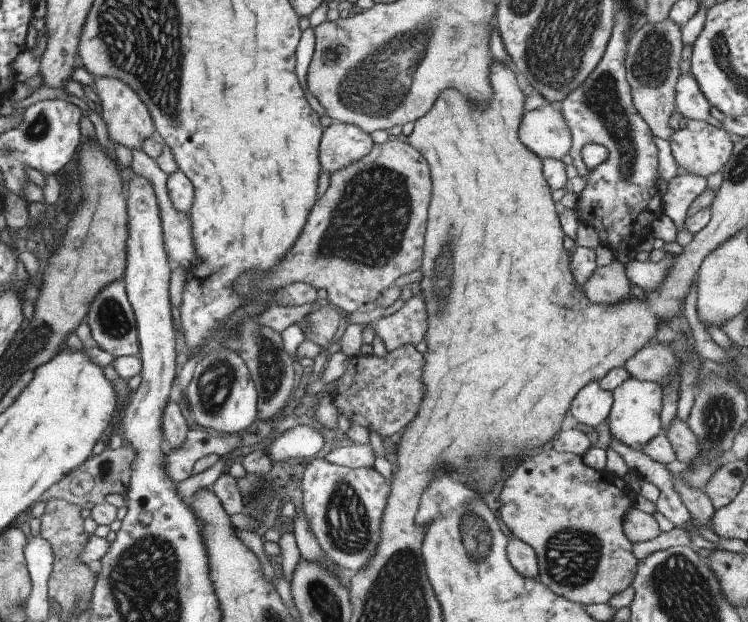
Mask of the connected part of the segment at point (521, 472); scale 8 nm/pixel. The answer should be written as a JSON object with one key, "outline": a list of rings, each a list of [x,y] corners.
{"outline":[[[579,430],[569,432],[559,432],[555,435],[550,444],[545,444],[541,452],[535,453],[533,456],[527,456],[527,458],[521,460],[514,470],[505,479],[505,483],[501,488],[500,502],[499,502],[499,516],[503,521],[503,524],[507,526],[512,536],[522,540],[525,544],[528,544],[536,554],[537,565],[537,578],[547,587],[554,595],[565,597],[571,602],[579,603],[585,606],[586,604],[607,603],[610,598],[613,598],[616,594],[619,594],[622,590],[625,590],[633,580],[637,559],[632,553],[632,544],[629,539],[624,535],[622,531],[622,520],[624,514],[633,507],[633,490],[623,483],[614,473],[610,473],[605,470],[595,470],[585,466],[582,461],[582,454],[589,448],[589,440],[587,435]]]}

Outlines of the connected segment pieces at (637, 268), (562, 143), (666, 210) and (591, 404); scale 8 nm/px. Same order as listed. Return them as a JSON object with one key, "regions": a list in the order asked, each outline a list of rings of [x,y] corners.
{"regions":[[[[665,252],[664,258],[658,262],[638,262],[632,258],[623,263],[625,277],[647,293],[659,292],[673,266],[674,258],[674,253],[670,252]]],[[[544,102],[533,110],[524,111],[518,128],[518,139],[529,147],[541,160],[545,157],[560,159],[568,150],[571,144],[569,127],[564,123],[559,103]]],[[[677,168],[675,178],[671,179],[661,196],[661,210],[673,222],[676,228],[676,242],[682,248],[688,245],[693,235],[683,226],[689,205],[705,190],[703,177]]],[[[598,382],[587,383],[571,400],[568,411],[579,424],[594,428],[601,424],[612,405],[612,392],[599,388]]]]}

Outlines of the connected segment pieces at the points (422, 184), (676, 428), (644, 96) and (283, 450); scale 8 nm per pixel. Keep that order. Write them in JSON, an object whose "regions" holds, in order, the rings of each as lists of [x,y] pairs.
{"regions":[[[[398,137],[373,144],[365,156],[330,174],[323,198],[310,208],[293,248],[277,260],[277,268],[273,268],[271,274],[263,271],[261,282],[257,282],[261,284],[261,300],[265,289],[278,291],[291,282],[306,282],[315,289],[323,288],[325,302],[344,315],[362,304],[374,302],[381,290],[391,287],[399,276],[417,270],[422,263],[431,187],[427,161],[404,139]]],[[[678,417],[672,418],[663,434],[667,437],[677,460],[688,464],[695,458],[695,455],[701,457],[695,436],[689,430],[686,422],[681,421]]],[[[669,18],[660,23],[645,23],[628,40],[624,56],[624,69],[630,86],[632,105],[650,128],[653,136],[668,140],[675,130],[670,127],[669,116],[676,110],[675,85],[681,62],[681,31]]],[[[295,424],[294,427],[278,436],[269,449],[263,449],[265,455],[271,455],[275,460],[291,460],[291,458],[309,458],[322,446],[325,437],[321,430],[315,430],[306,425]]]]}

